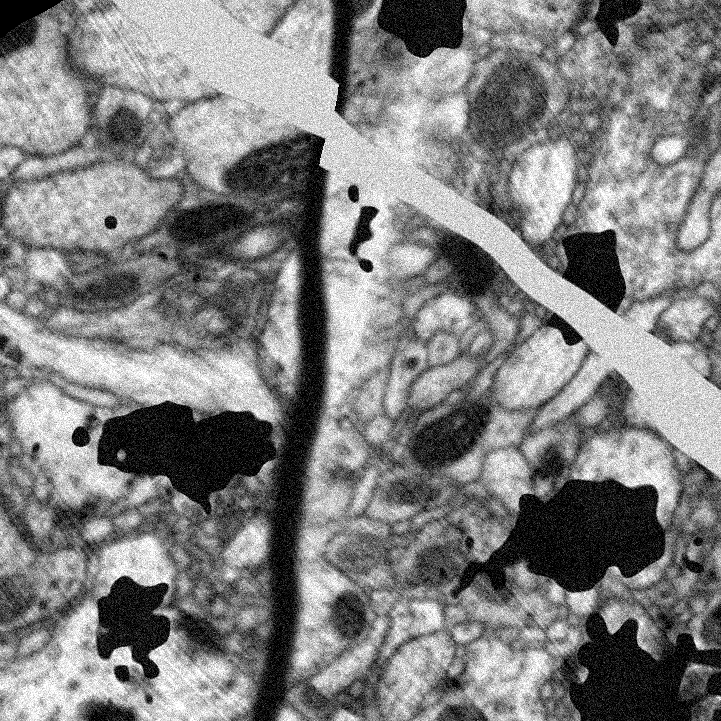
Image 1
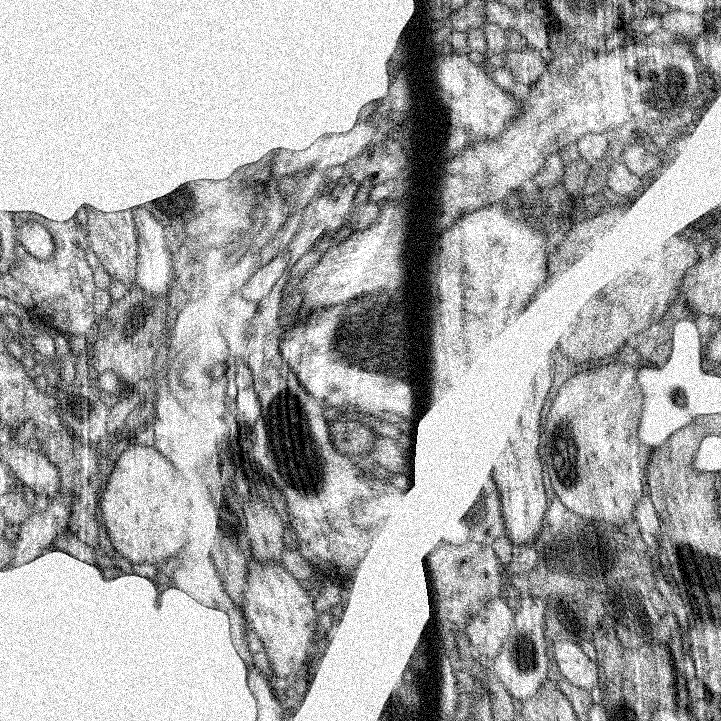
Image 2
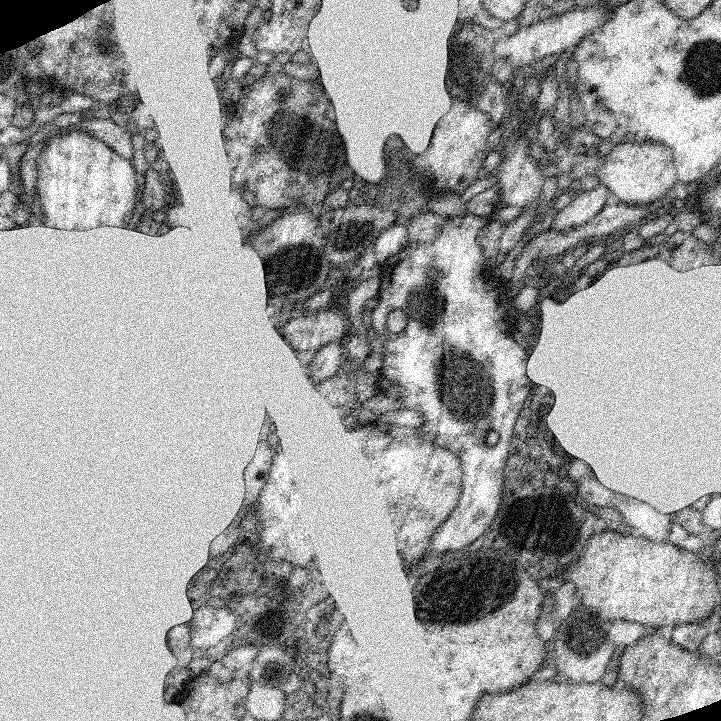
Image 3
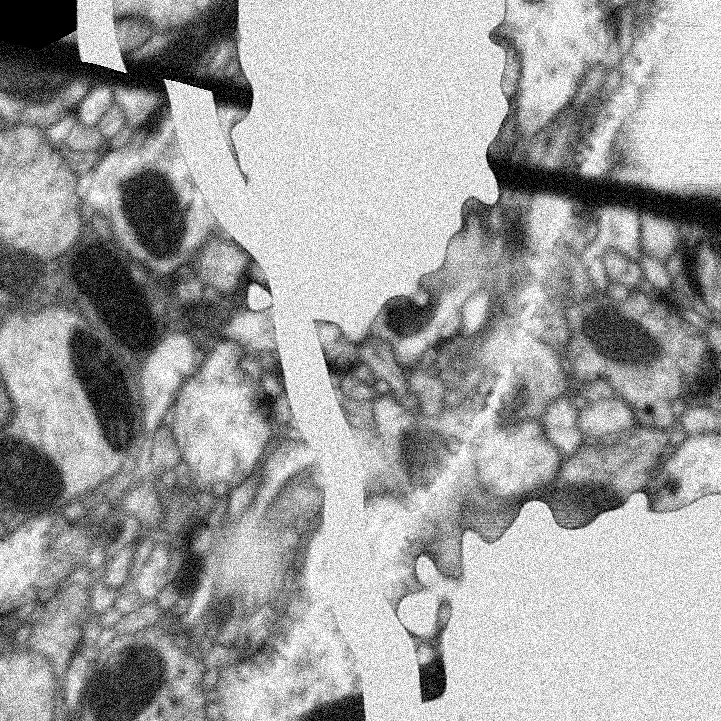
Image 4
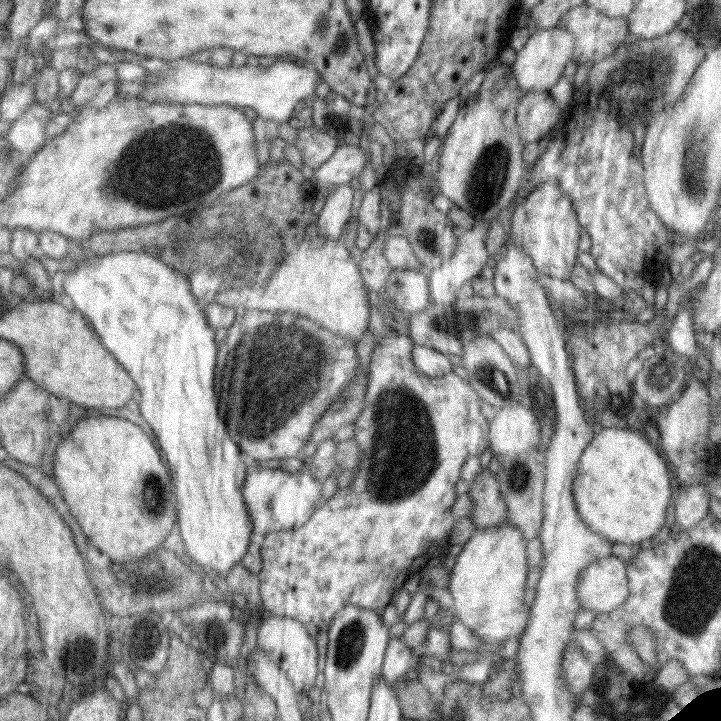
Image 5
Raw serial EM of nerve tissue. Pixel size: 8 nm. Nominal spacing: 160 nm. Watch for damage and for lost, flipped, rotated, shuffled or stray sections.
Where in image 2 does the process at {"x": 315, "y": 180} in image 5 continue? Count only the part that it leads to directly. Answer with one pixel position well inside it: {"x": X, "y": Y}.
{"x": 328, "y": 146}

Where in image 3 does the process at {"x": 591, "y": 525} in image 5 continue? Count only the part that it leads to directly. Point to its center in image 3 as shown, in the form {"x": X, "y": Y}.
{"x": 88, "y": 192}

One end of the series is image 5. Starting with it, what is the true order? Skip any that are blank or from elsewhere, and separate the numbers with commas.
5, 2, 1, 3, 4

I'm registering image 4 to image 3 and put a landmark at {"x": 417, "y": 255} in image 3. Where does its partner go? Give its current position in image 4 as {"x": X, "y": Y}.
{"x": 445, "y": 296}

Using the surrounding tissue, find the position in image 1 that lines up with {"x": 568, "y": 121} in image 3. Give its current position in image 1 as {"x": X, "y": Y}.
{"x": 247, "y": 634}

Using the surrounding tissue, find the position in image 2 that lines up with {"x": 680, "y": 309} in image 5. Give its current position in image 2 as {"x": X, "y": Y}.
{"x": 42, "y": 354}

